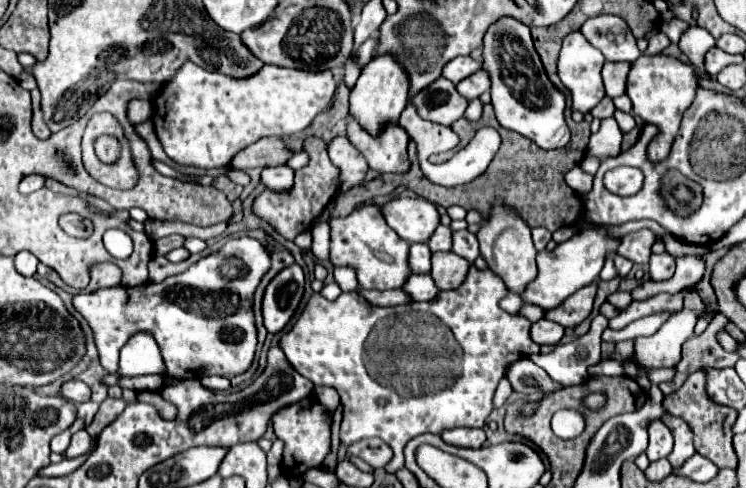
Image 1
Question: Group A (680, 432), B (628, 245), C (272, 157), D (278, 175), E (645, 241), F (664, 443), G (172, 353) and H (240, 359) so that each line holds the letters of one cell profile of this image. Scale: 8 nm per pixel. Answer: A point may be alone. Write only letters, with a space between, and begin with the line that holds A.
A
B E
C
D
F
G H

